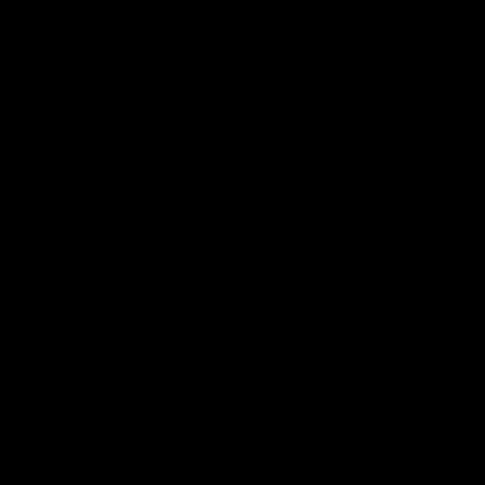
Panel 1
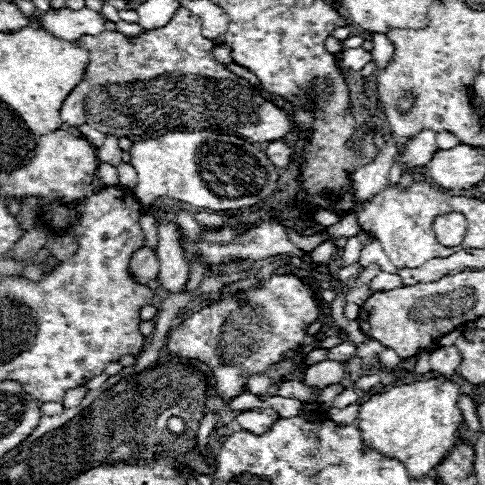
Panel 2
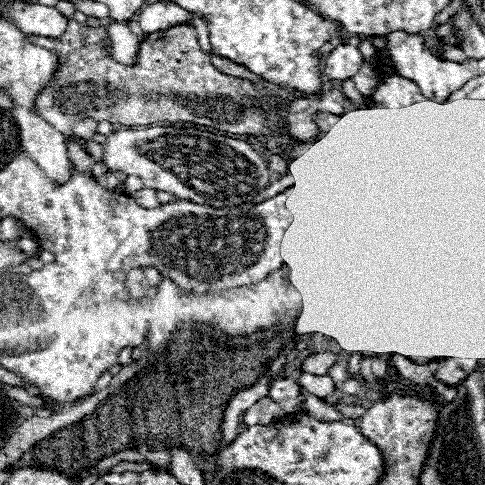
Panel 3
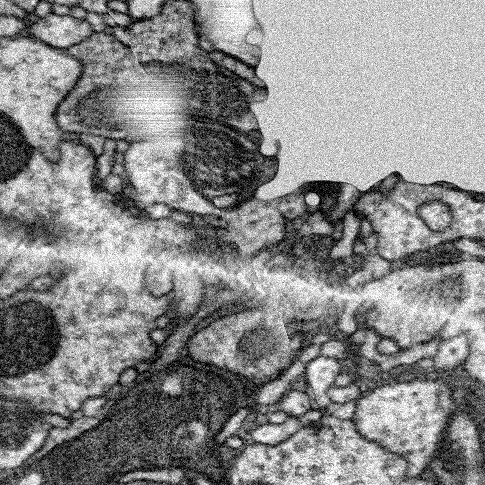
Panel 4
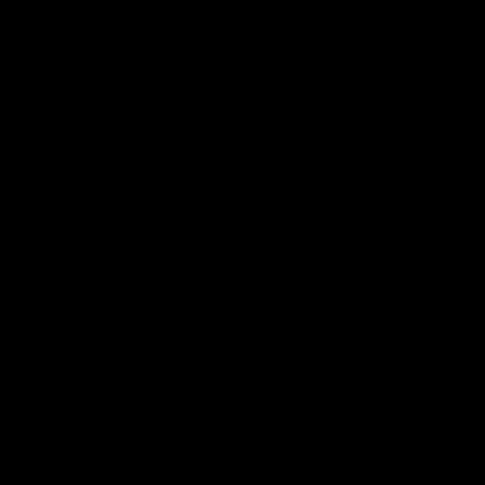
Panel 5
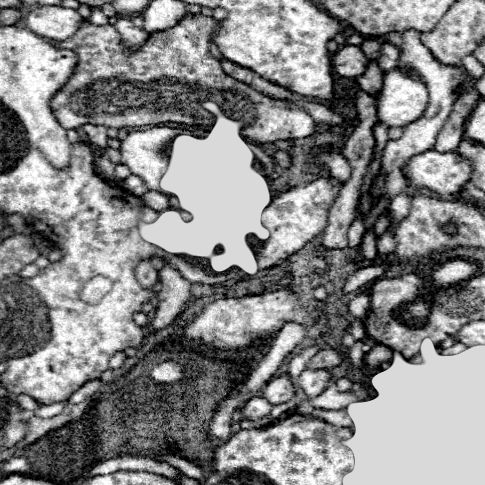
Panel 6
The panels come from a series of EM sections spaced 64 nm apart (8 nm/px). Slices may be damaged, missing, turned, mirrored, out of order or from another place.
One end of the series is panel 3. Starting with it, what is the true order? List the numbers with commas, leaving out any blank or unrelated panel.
3, 6, 4, 2

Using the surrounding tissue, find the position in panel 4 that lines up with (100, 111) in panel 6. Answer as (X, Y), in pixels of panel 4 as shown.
(98, 118)

